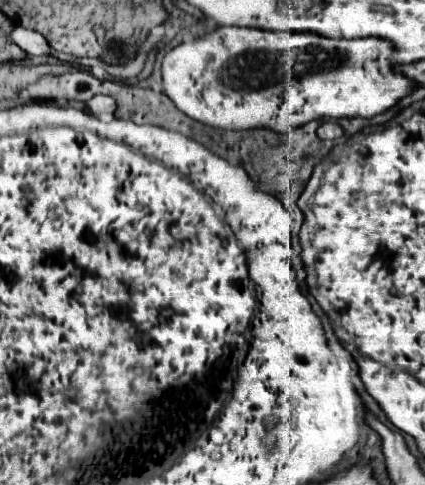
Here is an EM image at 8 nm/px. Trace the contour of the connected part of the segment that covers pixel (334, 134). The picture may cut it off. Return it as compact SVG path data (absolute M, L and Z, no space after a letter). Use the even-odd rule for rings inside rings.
M323 122L319 128L317 128L317 136L321 140L335 140L339 136L343 136L343 128L337 124L337 122Z

